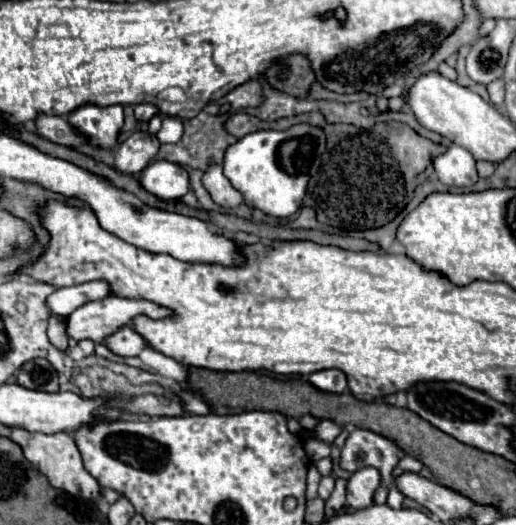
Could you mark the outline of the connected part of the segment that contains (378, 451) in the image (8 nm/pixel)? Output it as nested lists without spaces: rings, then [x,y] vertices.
[[[354,430],[340,450],[338,466],[348,472],[364,466],[378,468],[382,476],[382,488],[374,492],[374,504],[386,504],[388,488],[392,484],[392,468],[398,464],[398,460],[400,454],[394,442],[370,430]]]

